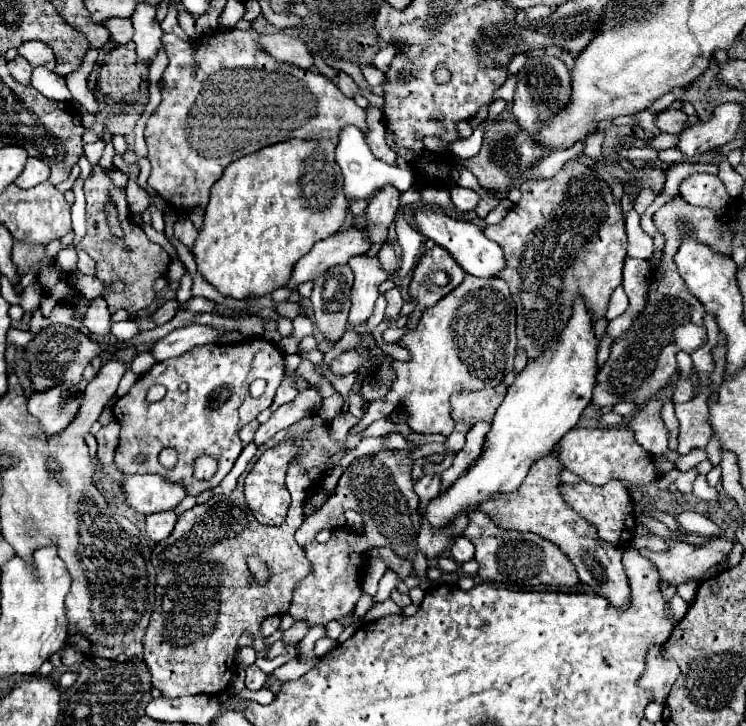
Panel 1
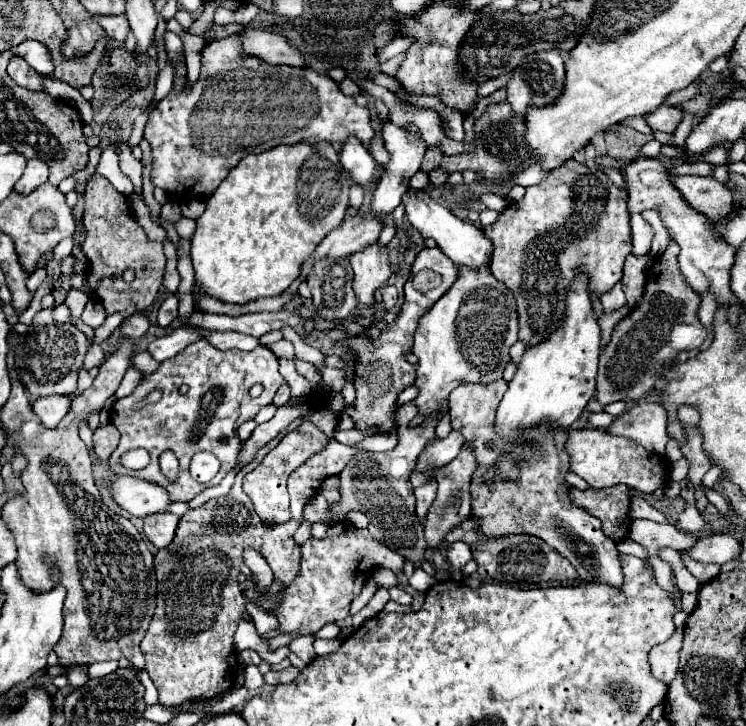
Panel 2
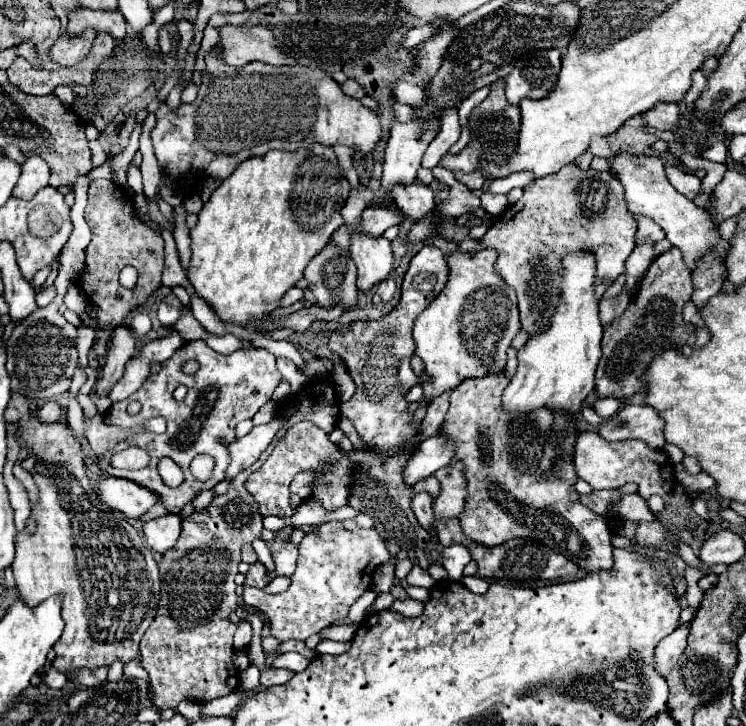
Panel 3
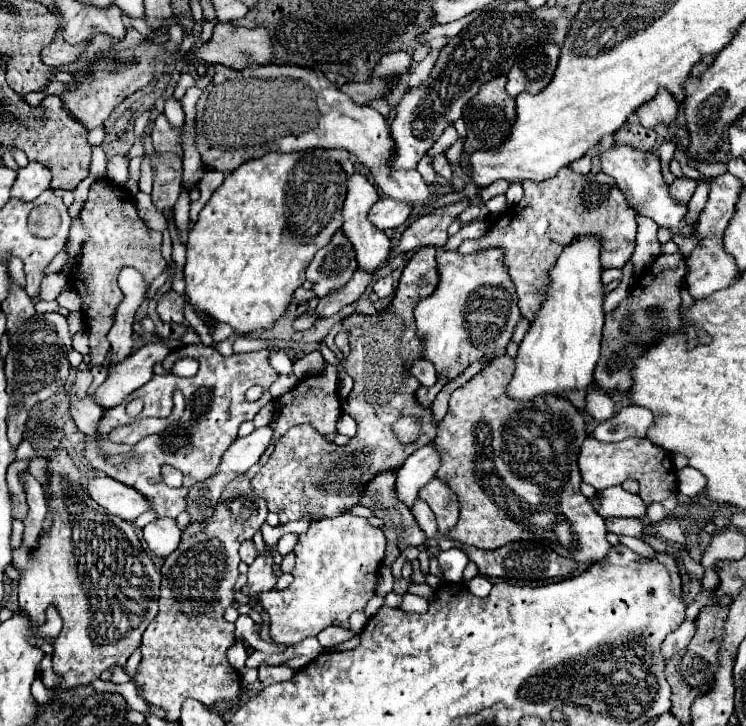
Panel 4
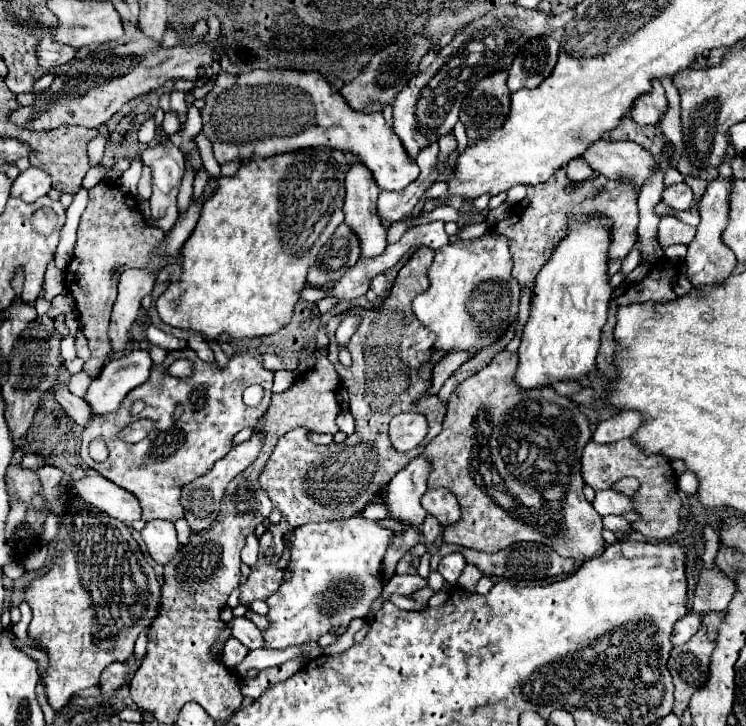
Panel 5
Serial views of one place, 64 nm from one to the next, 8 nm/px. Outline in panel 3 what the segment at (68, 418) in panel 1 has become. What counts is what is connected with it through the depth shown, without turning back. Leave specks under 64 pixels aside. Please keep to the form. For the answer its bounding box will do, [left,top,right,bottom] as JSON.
[36,400,64,424]

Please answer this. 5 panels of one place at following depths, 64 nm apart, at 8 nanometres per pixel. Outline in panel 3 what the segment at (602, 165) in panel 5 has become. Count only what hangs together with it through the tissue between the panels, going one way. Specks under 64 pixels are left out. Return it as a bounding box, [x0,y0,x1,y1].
[610,154,730,272]

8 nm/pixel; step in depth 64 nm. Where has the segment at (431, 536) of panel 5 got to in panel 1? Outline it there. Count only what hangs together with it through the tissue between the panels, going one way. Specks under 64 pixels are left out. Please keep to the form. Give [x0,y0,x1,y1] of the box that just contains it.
[414,474,440,508]

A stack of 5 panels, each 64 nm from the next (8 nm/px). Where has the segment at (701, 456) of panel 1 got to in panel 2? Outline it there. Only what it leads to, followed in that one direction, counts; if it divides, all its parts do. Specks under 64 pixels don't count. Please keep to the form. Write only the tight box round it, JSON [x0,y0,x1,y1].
[671,457,689,482]

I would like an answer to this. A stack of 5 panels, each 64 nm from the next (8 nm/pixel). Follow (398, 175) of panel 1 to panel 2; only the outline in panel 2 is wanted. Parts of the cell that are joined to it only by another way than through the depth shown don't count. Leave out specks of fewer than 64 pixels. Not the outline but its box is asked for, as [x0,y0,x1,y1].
[340,134,386,188]

